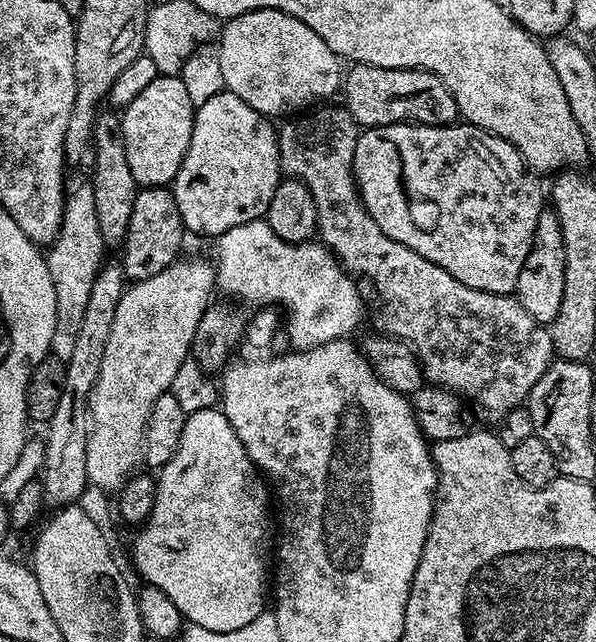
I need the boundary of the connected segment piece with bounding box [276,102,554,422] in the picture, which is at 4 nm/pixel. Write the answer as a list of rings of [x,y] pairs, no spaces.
[[[336,102],[301,111],[285,119],[284,125],[279,125],[276,141],[281,173],[293,180],[301,180],[310,190],[318,210],[316,230],[319,243],[339,260],[345,272],[356,278],[365,276],[372,283],[380,299],[380,309],[376,312],[376,324],[380,328],[377,329],[385,336],[397,336],[412,345],[429,385],[448,388],[464,398],[469,396],[480,407],[480,416],[484,420],[503,420],[507,412],[521,407],[527,401],[530,390],[534,390],[534,382],[538,382],[538,378],[542,378],[542,374],[546,374],[552,365],[554,353],[548,328],[526,314],[515,295],[503,296],[490,294],[486,290],[474,290],[446,274],[442,266],[422,258],[422,254],[382,234],[378,222],[370,218],[366,206],[360,200],[360,191],[356,188],[352,173],[358,125],[347,107],[332,103]]]

